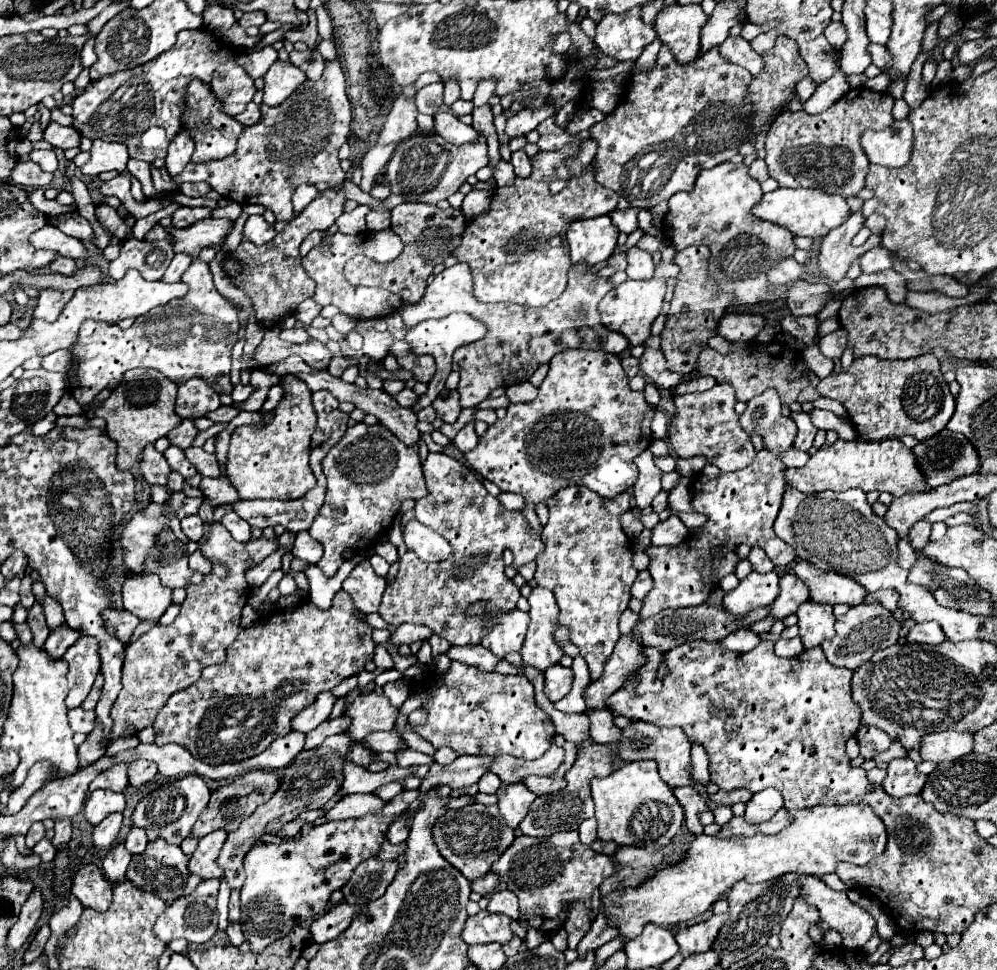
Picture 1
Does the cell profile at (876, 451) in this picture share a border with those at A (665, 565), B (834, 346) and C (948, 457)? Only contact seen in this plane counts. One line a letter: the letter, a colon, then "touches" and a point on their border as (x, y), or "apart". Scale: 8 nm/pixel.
A: touches (783, 475)
B: apart
C: touches (919, 470)

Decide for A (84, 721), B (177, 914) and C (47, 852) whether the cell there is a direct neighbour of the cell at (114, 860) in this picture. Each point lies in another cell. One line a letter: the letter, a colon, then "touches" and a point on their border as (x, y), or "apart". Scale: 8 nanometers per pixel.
A: apart
B: apart
C: apart

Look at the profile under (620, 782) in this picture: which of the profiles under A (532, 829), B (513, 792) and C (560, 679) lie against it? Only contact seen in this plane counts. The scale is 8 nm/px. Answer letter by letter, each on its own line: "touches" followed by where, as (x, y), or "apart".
A: touches (590, 789)
B: apart
C: apart

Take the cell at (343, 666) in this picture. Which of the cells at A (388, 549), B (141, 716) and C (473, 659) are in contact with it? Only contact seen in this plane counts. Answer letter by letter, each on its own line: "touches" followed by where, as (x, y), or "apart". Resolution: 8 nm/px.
A: apart
B: touches (199, 676)
C: apart

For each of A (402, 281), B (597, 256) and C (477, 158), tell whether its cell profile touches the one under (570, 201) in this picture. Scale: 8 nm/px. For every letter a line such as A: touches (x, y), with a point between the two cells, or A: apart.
A: touches (461, 239)
B: touches (568, 228)
C: apart

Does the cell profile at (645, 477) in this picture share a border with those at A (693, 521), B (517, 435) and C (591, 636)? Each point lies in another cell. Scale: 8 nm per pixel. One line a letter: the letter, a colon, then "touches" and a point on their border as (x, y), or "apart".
A: apart
B: touches (636, 468)
C: touches (633, 497)

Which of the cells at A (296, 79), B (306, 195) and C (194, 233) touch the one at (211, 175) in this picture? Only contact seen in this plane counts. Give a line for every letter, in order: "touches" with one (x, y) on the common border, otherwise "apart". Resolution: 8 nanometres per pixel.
A: touches (286, 98)
B: touches (294, 190)
C: apart

